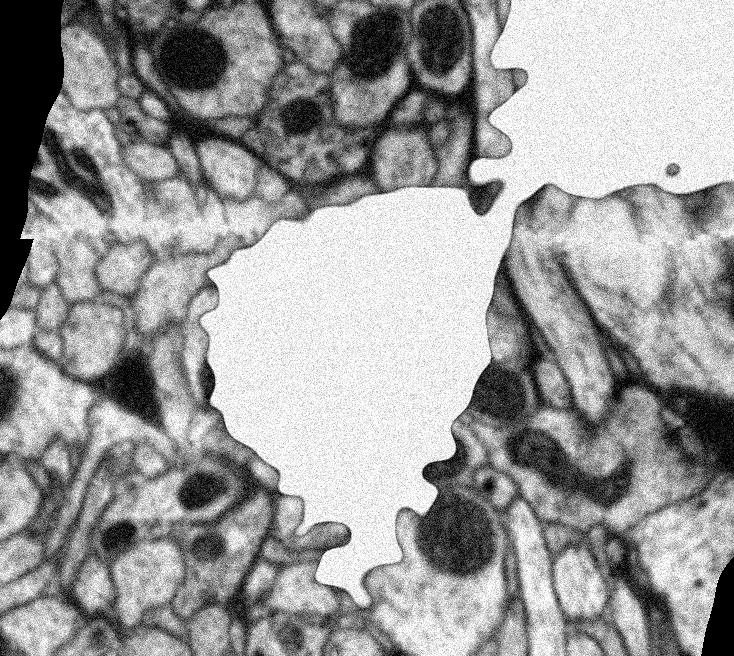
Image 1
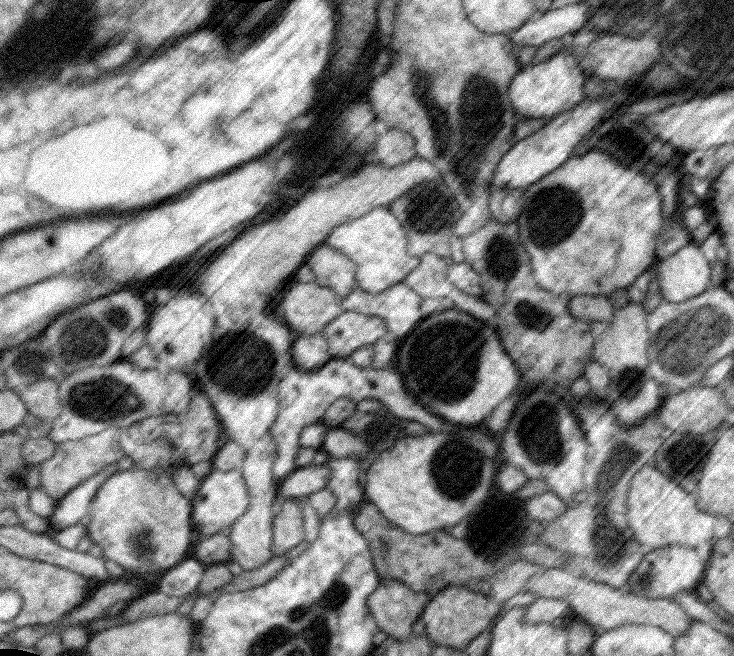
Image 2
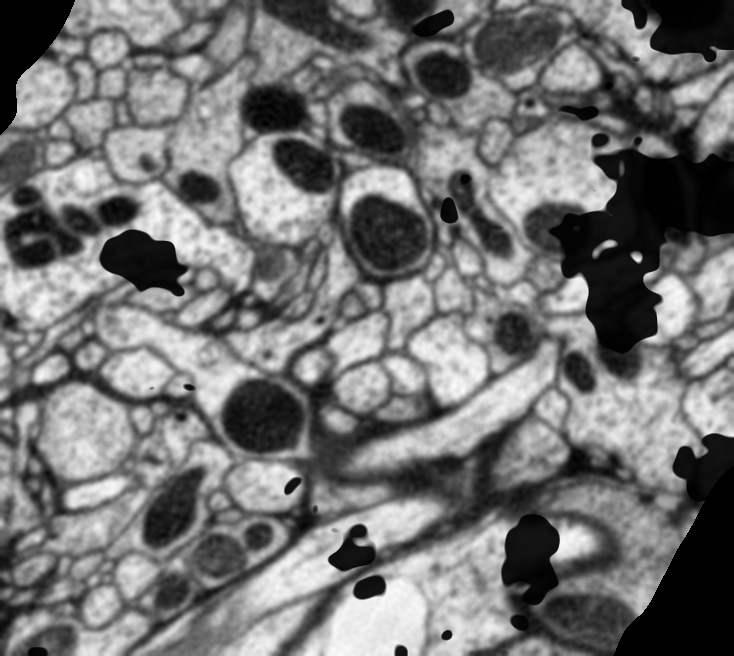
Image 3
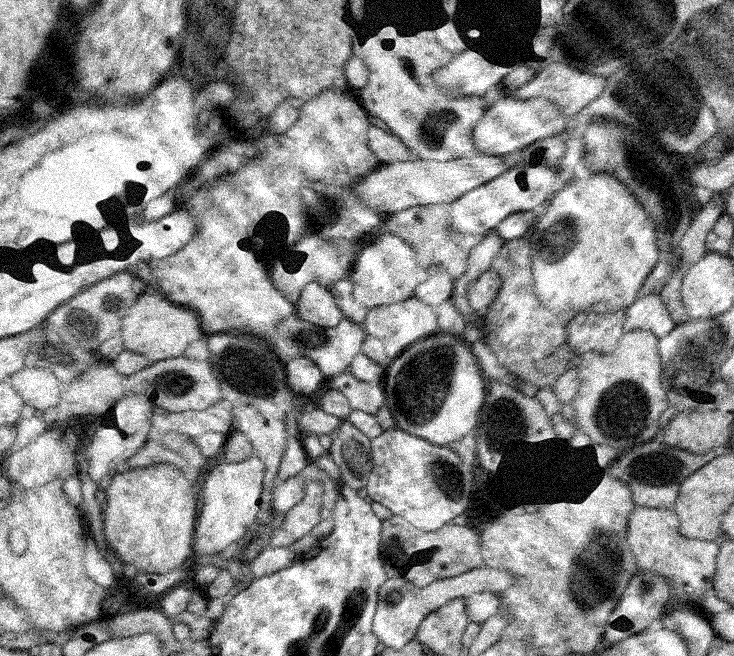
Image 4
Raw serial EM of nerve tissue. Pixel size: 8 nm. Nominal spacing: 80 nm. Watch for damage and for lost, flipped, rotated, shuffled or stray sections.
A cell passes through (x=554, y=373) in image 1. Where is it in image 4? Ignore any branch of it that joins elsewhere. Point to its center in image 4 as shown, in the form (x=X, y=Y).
(x=389, y=148)

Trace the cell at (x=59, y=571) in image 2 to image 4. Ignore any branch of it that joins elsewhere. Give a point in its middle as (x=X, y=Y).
(x=48, y=591)

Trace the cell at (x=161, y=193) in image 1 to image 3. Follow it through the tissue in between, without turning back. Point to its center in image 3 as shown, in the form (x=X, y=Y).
(x=161, y=297)

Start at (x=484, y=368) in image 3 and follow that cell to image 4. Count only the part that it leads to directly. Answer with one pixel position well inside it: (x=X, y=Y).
(x=385, y=274)

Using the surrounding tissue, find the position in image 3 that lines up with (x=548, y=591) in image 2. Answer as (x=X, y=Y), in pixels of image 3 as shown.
(x=229, y=29)

